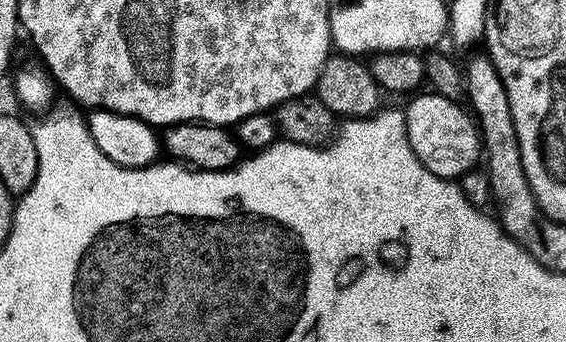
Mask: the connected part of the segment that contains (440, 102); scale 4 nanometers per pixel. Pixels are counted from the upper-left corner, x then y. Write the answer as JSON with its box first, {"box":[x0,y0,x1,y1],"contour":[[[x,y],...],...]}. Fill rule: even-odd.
{"box":[404,92,483,179],"contour":[[[435,92],[422,93],[415,93],[404,106],[408,144],[412,144],[412,152],[416,152],[428,172],[441,178],[461,179],[463,174],[475,169],[483,157],[478,124],[462,102],[453,102]]]}

